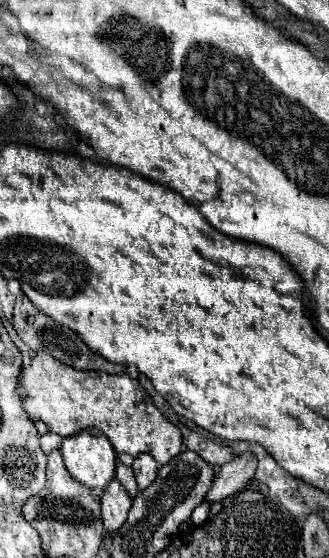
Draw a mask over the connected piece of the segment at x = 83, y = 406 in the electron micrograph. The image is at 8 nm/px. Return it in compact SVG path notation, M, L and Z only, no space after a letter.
M40 351L32 357L32 365L24 367L20 375L22 391L26 393L26 399L22 401L22 407L32 419L40 419L48 425L50 431L70 437L74 433L80 433L84 429L100 429L112 443L112 447L118 453L128 453L132 457L138 457L142 453L150 453L160 465L166 465L172 457L176 457L182 451L182 431L172 425L152 403L152 399L144 399L144 389L138 381L130 379L130 375L110 375L100 371L78 371L72 369L60 361L56 361L52 355Z

